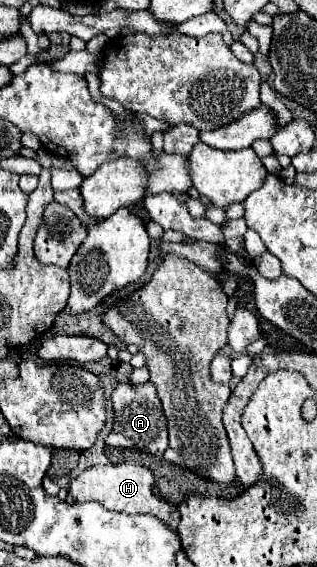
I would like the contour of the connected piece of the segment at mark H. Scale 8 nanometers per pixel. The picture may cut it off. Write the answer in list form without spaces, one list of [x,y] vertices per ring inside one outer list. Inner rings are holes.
[[[121,463],[121,465],[93,465],[85,469],[79,477],[75,477],[69,485],[69,493],[75,497],[77,503],[83,501],[99,501],[103,507],[111,507],[115,511],[123,513],[149,513],[161,517],[169,527],[177,529],[177,507],[161,501],[153,495],[153,475],[147,467],[143,465],[131,465],[131,463]]]

